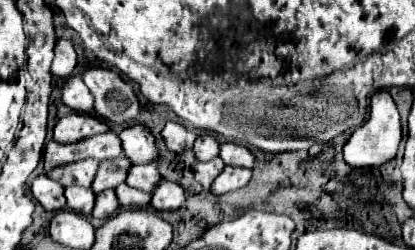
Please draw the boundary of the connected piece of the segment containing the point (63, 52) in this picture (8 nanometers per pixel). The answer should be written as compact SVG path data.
M56 38L56 46L54 46L54 62L52 62L52 68L50 72L54 76L60 76L60 78L66 78L72 74L72 70L76 68L78 60L76 60L76 50L72 46L70 40L66 38Z

